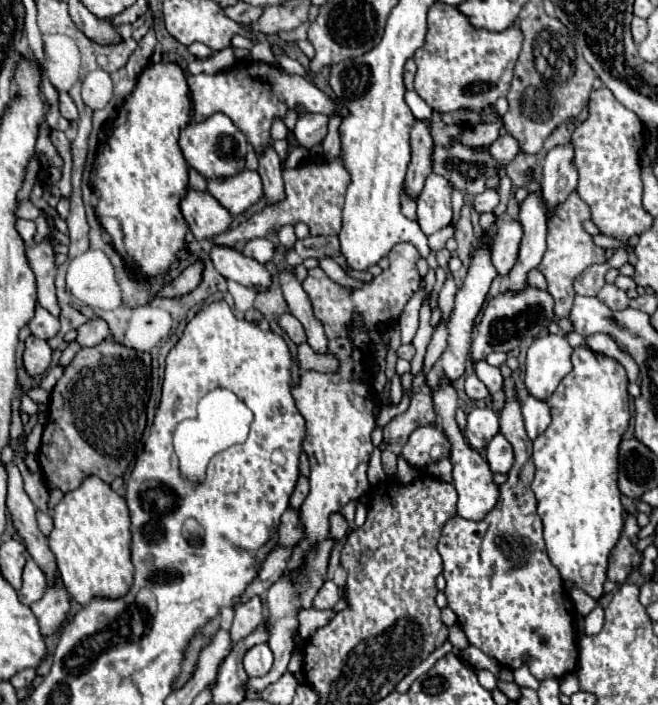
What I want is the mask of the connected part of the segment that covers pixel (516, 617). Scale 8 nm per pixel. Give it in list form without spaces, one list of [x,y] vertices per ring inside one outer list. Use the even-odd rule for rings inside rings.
[[[506,363],[500,365],[504,377],[504,395],[506,403],[500,413],[500,433],[514,447],[514,465],[508,473],[504,485],[500,485],[500,499],[486,515],[486,519],[478,523],[470,523],[468,519],[458,519],[458,515],[446,521],[442,529],[442,537],[438,543],[438,551],[444,559],[444,577],[446,577],[446,597],[448,607],[456,613],[462,631],[468,637],[468,643],[482,649],[488,657],[496,659],[506,669],[518,669],[524,665],[524,657],[528,657],[530,673],[542,681],[546,677],[560,679],[576,669],[576,647],[574,647],[574,605],[564,589],[562,577],[558,569],[548,559],[548,551],[542,539],[542,521],[536,513],[536,499],[530,489],[534,479],[534,461],[532,461],[532,441],[526,439],[520,401],[516,399],[516,385],[512,379],[512,371]]]

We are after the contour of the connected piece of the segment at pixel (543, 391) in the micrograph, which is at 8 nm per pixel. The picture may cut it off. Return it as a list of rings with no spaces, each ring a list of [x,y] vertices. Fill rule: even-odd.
[[[546,335],[536,339],[526,355],[526,389],[532,397],[546,401],[558,383],[570,373],[572,347],[564,335]]]

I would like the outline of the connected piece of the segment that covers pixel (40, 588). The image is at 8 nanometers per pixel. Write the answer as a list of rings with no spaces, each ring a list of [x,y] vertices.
[[[28,559],[26,567],[24,567],[22,579],[24,579],[24,585],[18,591],[18,597],[20,597],[20,601],[24,605],[32,605],[34,601],[38,601],[44,595],[44,591],[48,587],[46,575],[44,575],[44,571],[32,559]]]

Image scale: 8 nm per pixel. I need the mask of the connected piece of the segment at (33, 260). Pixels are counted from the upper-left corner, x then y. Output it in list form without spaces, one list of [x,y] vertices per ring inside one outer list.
[[[48,239],[40,241],[38,245],[28,247],[28,261],[30,267],[36,275],[38,283],[38,303],[48,309],[52,315],[60,315],[58,299],[56,299],[56,289],[54,289],[54,275],[56,275],[56,265],[54,265],[54,251],[52,243]]]

